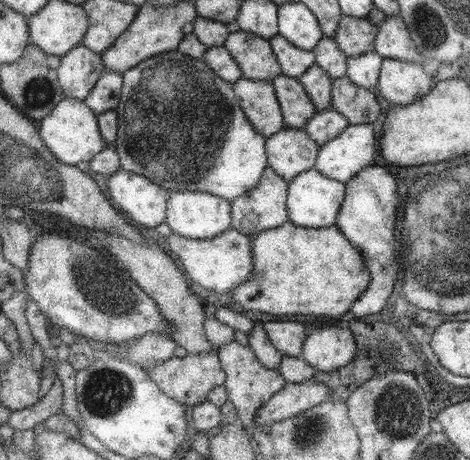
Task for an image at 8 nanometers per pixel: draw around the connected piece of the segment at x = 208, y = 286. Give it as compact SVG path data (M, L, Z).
M232 227L211 239L189 239L182 235L172 234L168 242L172 251L182 260L184 270L192 278L195 289L201 293L208 292L204 295L209 299L240 286L252 275L254 256L251 236L238 232Z

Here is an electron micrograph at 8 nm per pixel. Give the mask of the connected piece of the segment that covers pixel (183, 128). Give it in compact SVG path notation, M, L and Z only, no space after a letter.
M179 49L150 56L122 76L120 102L115 108L119 128L114 143L120 169L144 176L167 191L202 191L229 201L256 187L268 167L267 138L246 119L233 83L222 80L203 59L192 58Z

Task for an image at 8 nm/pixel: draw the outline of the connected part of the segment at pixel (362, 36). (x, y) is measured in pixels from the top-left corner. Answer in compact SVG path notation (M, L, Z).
M342 15L334 40L338 48L348 57L374 51L374 41L379 25L370 19Z

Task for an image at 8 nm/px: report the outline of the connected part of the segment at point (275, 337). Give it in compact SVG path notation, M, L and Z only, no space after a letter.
M266 322L266 335L270 343L284 355L301 357L308 330L300 322Z

